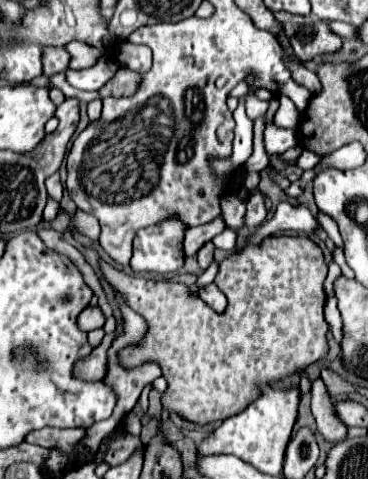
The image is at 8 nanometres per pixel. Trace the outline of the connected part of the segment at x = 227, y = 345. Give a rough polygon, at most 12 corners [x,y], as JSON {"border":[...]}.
{"border":[[273,235],[187,285],[101,271],[149,323],[163,407],[207,425],[327,357],[327,263]]}

